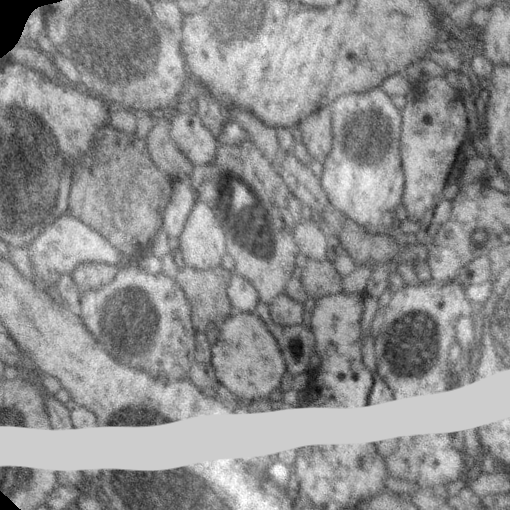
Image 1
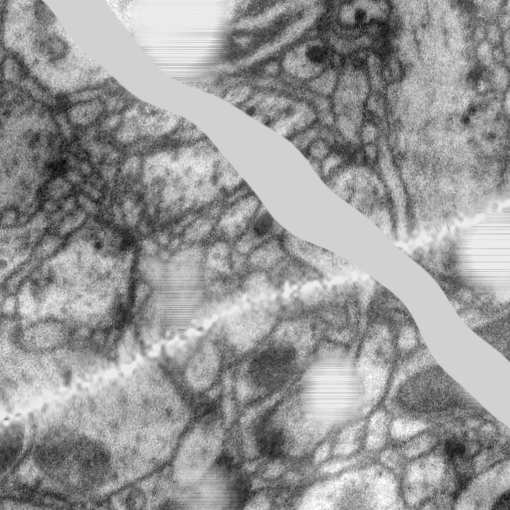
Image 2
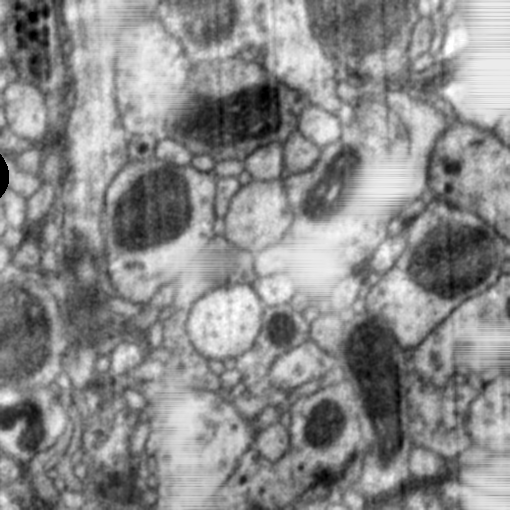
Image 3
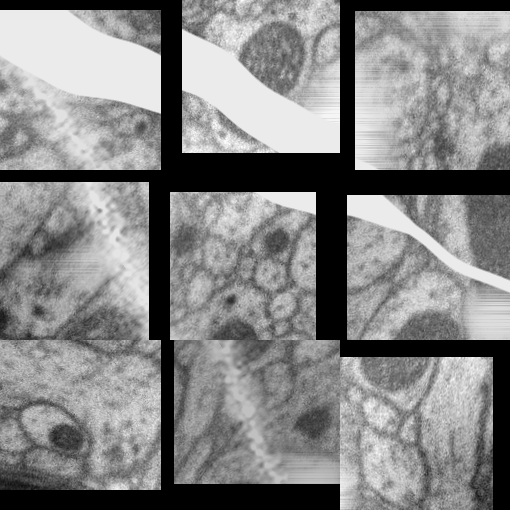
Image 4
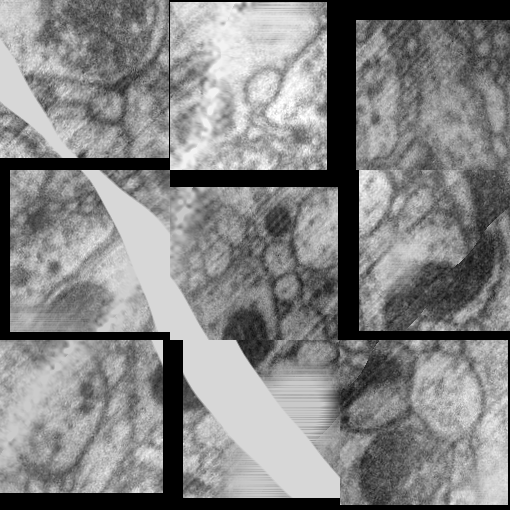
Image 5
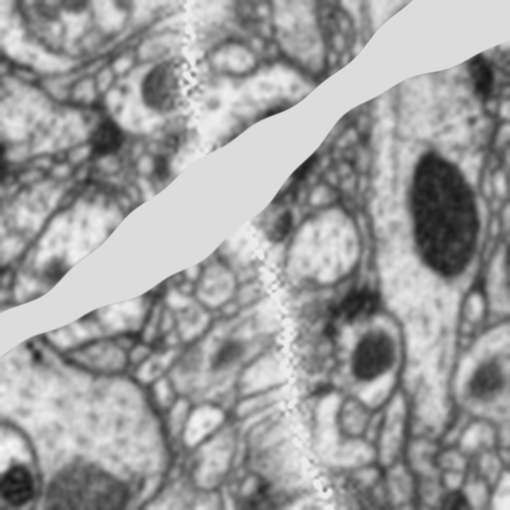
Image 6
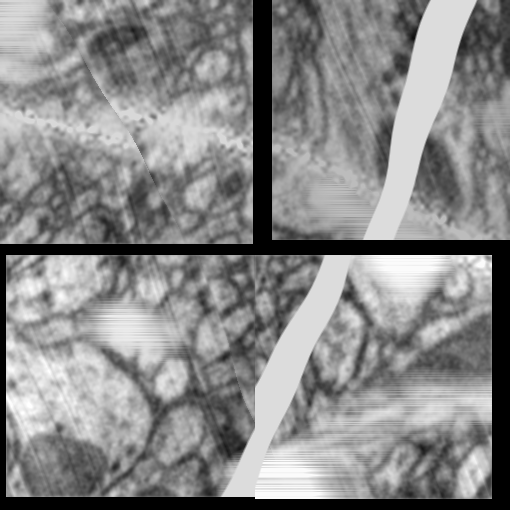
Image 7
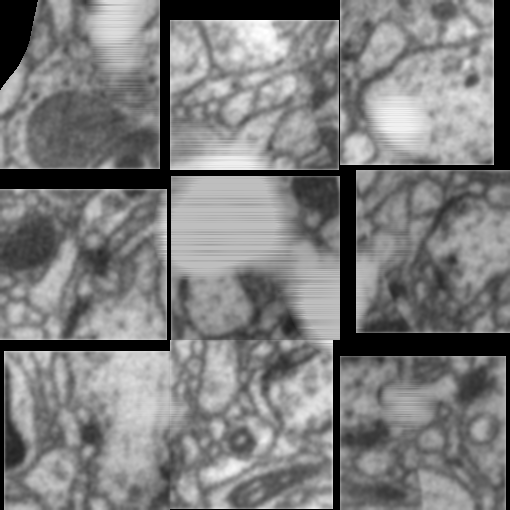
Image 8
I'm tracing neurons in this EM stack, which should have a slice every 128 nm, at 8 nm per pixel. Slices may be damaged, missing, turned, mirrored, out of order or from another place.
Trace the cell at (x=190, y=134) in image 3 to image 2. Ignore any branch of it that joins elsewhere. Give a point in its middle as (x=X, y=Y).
(x=303, y=420)

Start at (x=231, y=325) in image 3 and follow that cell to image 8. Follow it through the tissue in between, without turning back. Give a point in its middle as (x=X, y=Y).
(x=217, y=304)

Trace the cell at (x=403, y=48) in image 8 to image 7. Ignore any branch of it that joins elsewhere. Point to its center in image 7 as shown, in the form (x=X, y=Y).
(x=177, y=435)

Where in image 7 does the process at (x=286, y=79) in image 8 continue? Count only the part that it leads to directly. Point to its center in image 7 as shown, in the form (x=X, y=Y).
(x=320, y=411)

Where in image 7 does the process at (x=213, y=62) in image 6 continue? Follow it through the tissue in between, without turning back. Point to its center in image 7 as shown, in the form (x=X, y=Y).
(x=213, y=64)

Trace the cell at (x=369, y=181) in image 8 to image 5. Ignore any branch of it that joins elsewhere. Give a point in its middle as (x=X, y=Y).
(x=302, y=337)

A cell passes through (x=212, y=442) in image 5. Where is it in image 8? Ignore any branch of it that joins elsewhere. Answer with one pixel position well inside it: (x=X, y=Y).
(x=358, y=149)

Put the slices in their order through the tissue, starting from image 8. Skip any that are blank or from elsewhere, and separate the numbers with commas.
8, 2, 7, 6, 1, 4, 5, 3

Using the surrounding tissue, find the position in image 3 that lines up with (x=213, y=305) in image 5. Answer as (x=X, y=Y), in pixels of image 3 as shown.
(x=358, y=245)

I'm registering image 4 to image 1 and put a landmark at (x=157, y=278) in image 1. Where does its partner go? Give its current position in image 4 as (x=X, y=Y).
(x=345, y=362)

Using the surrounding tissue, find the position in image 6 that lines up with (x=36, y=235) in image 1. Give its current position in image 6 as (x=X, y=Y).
(x=364, y=472)

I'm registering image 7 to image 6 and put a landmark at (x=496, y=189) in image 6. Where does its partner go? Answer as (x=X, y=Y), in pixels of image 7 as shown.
(x=487, y=155)

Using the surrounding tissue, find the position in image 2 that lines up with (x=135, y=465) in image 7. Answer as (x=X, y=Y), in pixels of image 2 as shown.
(x=153, y=468)

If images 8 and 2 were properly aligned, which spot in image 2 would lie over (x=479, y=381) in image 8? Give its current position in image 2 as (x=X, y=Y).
(x=42, y=185)

